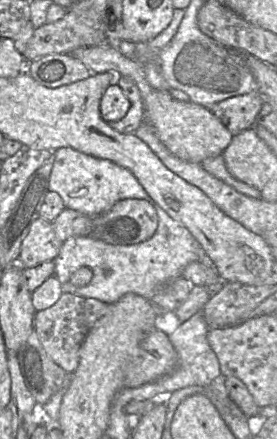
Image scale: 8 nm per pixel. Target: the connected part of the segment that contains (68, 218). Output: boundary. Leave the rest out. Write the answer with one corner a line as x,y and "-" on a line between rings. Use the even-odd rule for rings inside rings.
123,199
98,215
87,215
64,208
52,223
57,237
64,242
70,237
88,237
113,245
132,245
149,239
156,231
158,217
154,207
143,199

